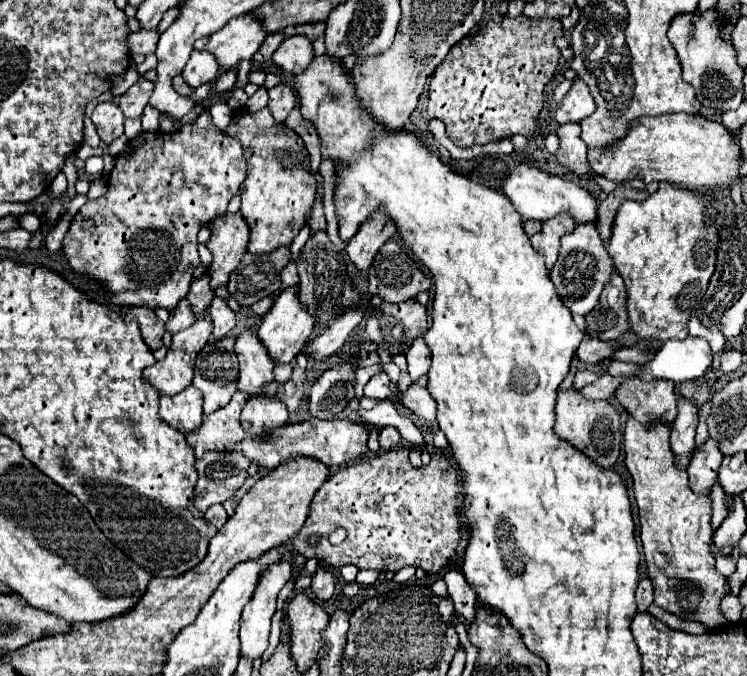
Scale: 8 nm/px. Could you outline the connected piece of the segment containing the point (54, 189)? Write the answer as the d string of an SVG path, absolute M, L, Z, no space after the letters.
M63 172L58 173L56 178L52 180L50 184L50 189L51 189L51 195L50 197L52 199L58 199L61 198L68 187L68 180L66 178L66 175Z

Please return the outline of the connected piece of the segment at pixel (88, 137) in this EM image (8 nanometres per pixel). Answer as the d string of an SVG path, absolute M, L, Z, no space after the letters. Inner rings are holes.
M86 118L86 120L84 120L84 144L92 146L92 148L100 146L100 138L98 138L96 128L94 128L94 124L92 124L92 120L90 120L90 118Z

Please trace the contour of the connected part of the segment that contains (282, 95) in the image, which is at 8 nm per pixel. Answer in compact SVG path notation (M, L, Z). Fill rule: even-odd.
M278 84L274 88L268 90L268 108L272 112L272 116L276 118L276 122L284 122L290 114L290 110L298 104L296 100L296 94L290 86L286 84Z

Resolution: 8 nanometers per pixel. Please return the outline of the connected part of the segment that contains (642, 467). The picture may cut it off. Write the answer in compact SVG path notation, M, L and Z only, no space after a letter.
M628 416L626 432L624 432L626 466L634 478L634 496L636 496L640 524L642 524L640 538L644 546L648 576L654 582L654 604L682 620L696 620L706 624L710 630L718 630L728 624L728 620L722 616L720 600L730 592L730 584L728 584L728 578L724 578L716 570L714 558L710 554L710 544L712 544L710 496L698 496L690 490L688 474L684 470L678 470L674 464L668 438L670 438L668 426L660 424L660 426L646 428L640 422L632 420L632 416Z

